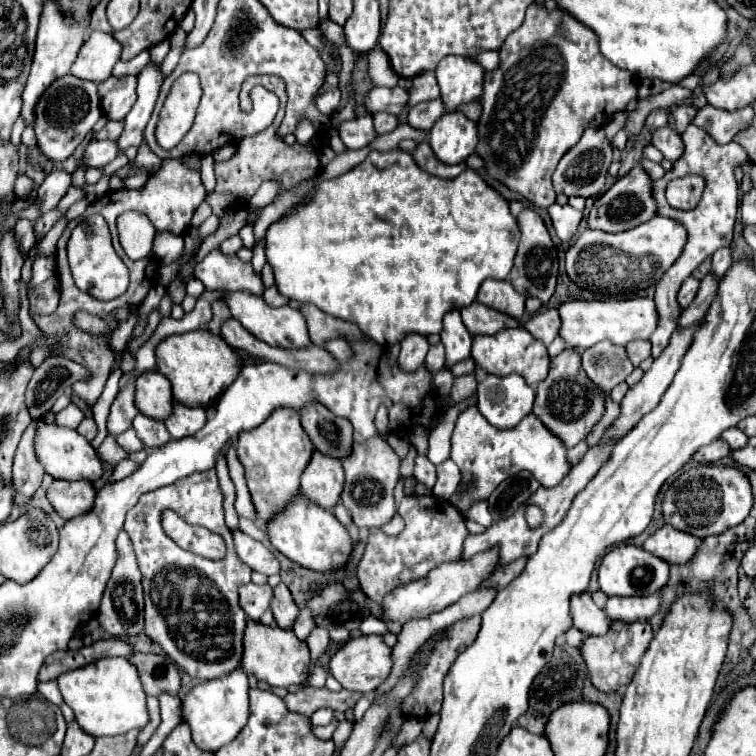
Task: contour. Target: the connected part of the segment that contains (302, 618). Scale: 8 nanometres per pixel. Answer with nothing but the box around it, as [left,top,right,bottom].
[293,608,317,640]

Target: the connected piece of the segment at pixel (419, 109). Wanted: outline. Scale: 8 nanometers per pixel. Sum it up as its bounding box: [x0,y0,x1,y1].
[409,98,445,132]

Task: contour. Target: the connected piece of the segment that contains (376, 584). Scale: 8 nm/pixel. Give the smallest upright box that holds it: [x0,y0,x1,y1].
[357,494,469,604]

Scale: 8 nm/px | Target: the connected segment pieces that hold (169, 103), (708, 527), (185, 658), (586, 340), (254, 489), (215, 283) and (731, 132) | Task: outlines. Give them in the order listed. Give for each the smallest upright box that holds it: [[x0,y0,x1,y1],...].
[[155,74,201,148],[661,464,751,538],[123,472,253,680],[559,298,657,350],[237,410,313,524],[193,250,265,296],[693,104,753,144]]

